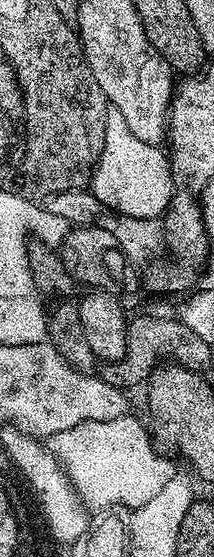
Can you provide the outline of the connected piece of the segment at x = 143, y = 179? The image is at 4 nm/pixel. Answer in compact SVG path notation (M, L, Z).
M107 107L104 146L92 177L95 198L119 217L153 220L165 213L175 188L170 176L167 153L159 145L140 142L140 138L136 138L136 134L128 130L124 114L120 114L120 110Z

